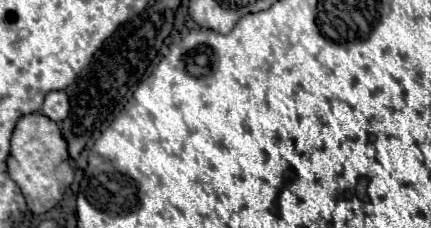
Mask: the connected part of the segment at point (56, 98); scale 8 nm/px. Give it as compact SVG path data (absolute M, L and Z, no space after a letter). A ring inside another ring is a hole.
M64 90L60 92L50 92L42 104L42 114L46 114L48 118L52 118L54 122L62 122L68 116L70 110L70 102Z

